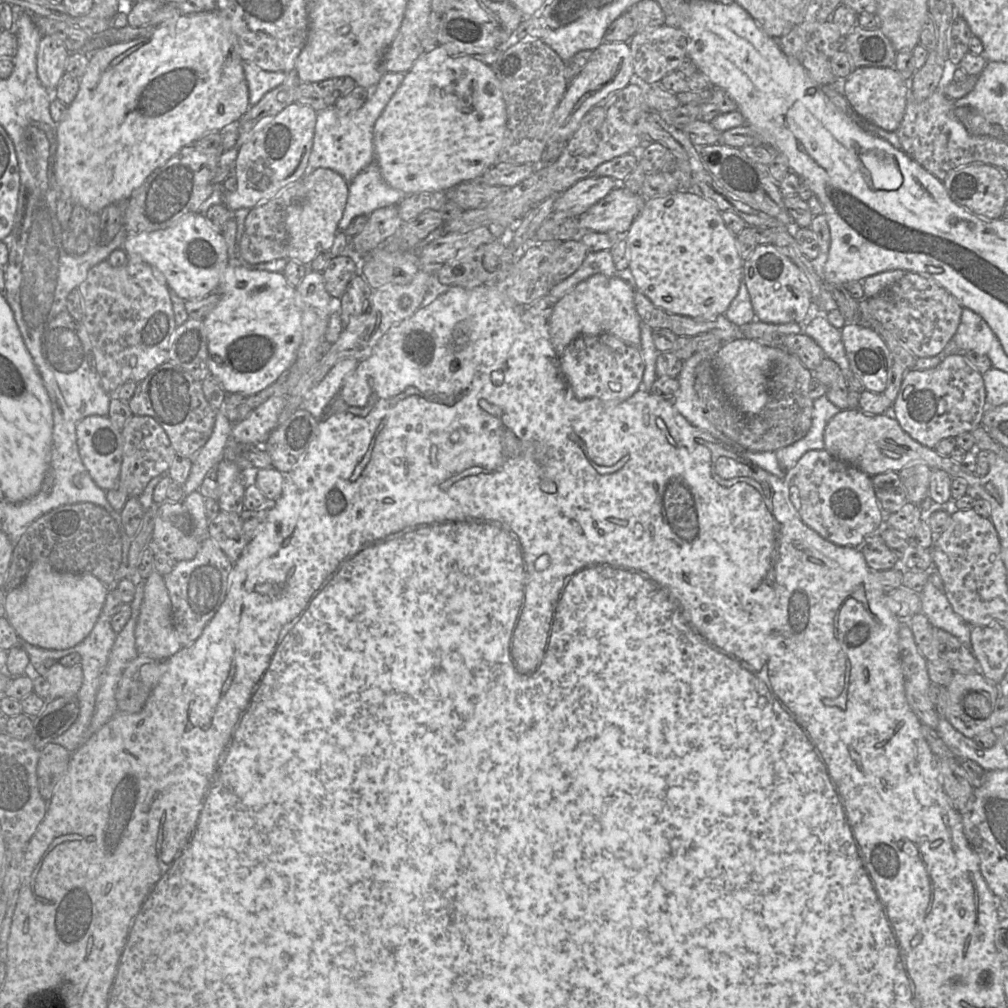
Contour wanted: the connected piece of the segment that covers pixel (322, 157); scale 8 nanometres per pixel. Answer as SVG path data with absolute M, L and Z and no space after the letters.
M384 72L370 96L358 110L341 112L334 106L317 111L313 145L304 175L317 168L328 168L350 183L358 173L374 161L374 124L402 83L405 73Z

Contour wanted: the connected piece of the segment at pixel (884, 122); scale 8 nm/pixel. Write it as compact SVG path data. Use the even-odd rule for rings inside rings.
M895 67L856 68L844 81L844 96L862 118L888 132L899 128L908 100L908 82Z

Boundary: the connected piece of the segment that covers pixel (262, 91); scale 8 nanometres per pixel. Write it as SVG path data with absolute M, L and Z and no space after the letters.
M250 62L243 63L249 92L249 105L253 106L270 90L278 87L287 77L283 71L266 71Z

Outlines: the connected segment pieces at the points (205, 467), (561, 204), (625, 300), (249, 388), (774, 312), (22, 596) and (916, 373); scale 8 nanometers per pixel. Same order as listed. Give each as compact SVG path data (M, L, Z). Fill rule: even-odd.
M217 411L211 436L192 458L189 476L183 485L183 496L198 491L204 478L208 475L216 480L216 466L225 458L226 447L230 438L232 423L222 411Z
M592 174L556 195L554 212L579 217L617 186L618 182L612 177Z
M595 274L562 297L548 320L551 344L558 355L581 335L610 334L625 343L640 346L641 319L635 306L635 288L620 276Z
M229 217L222 235L227 245L228 263L216 292L219 302L203 319L208 341L208 367L227 394L255 395L273 385L296 359L302 340L301 301L295 287L282 272L248 270L242 267L234 252L237 223Z
M758 244L744 261L746 283L756 320L771 324L805 323L809 320L811 287L803 271L774 244Z
M36 561L23 582L7 592L5 617L20 639L44 649L68 649L90 634L108 591L109 588L91 574L60 572L46 561Z
M963 353L950 354L931 369L908 370L891 408L892 417L898 421L901 428L915 441L932 449L944 438L957 437L975 430L981 425L985 410L986 391L983 376L967 361Z

